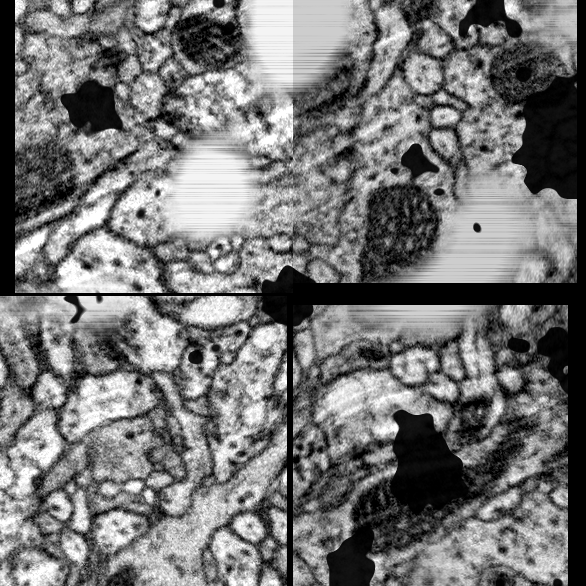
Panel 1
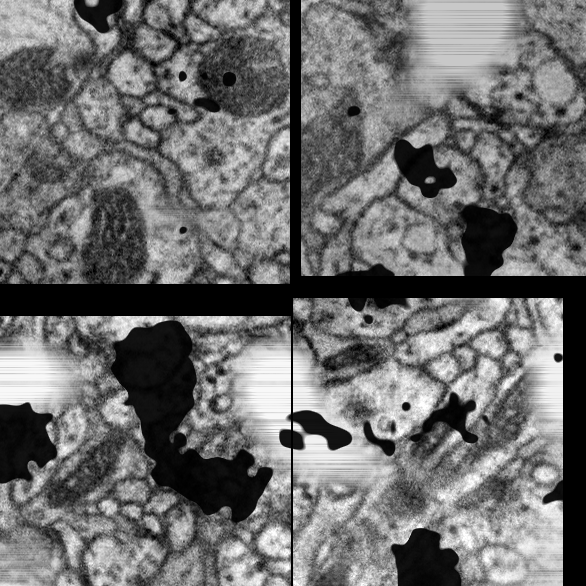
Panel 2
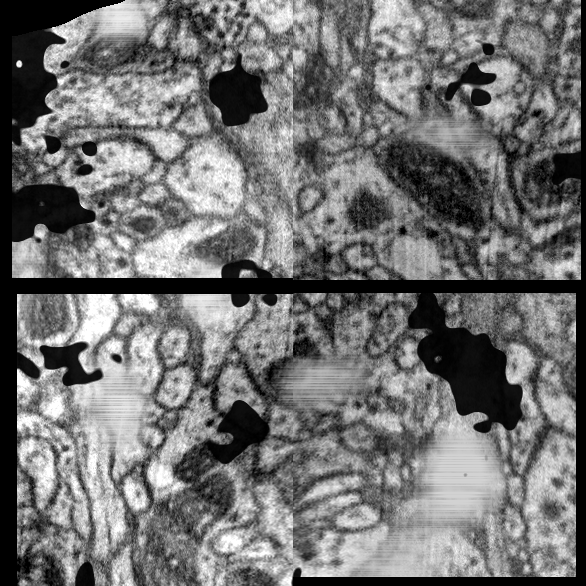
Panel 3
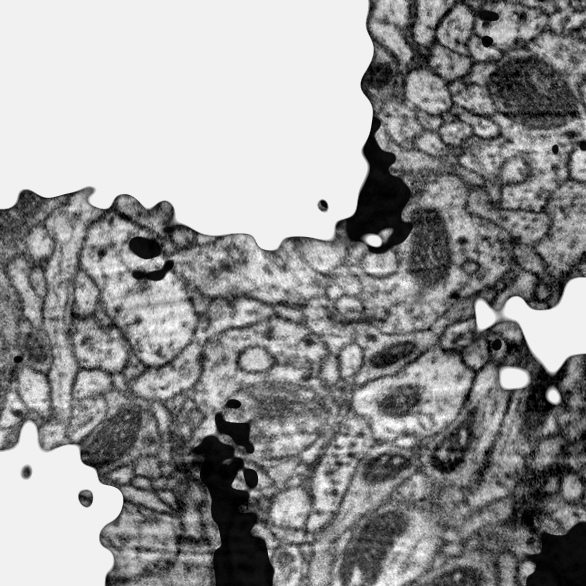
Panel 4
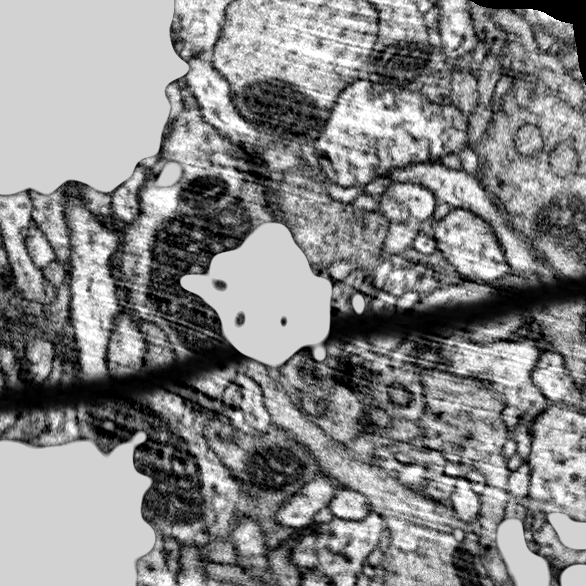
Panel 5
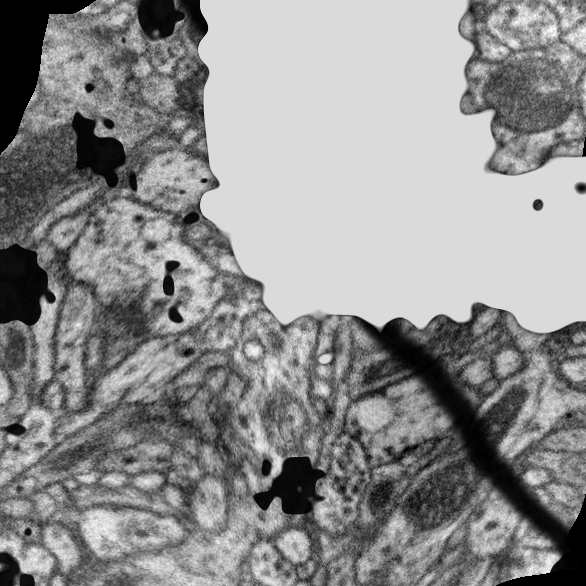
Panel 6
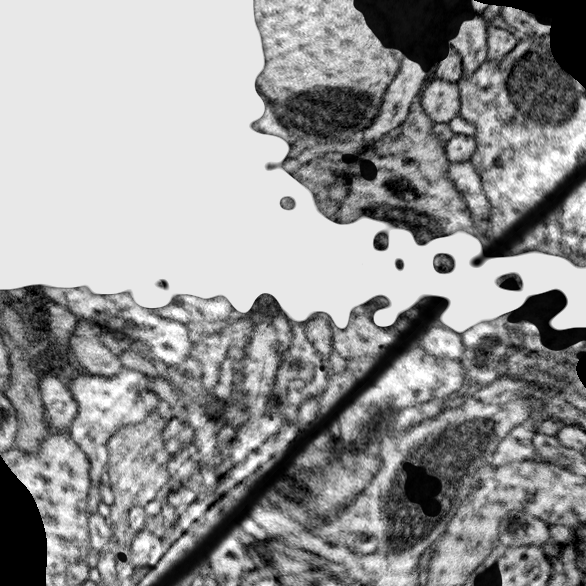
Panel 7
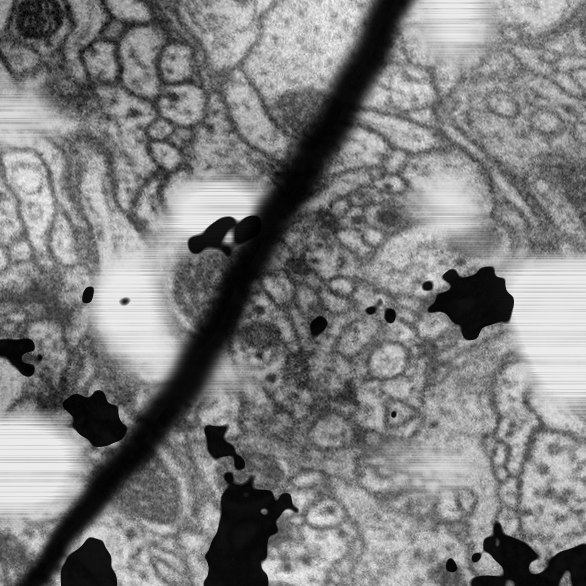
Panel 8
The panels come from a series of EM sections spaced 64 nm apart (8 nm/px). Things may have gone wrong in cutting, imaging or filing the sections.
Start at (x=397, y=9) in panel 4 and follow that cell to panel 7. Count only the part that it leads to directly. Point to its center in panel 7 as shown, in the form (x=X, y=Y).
(x=400, y=97)

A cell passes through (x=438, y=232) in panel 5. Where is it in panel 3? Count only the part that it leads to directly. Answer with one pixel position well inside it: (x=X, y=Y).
(x=211, y=178)

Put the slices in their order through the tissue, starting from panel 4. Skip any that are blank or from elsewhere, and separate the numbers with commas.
4, 2, 6, 1, 7, 5, 8, 3

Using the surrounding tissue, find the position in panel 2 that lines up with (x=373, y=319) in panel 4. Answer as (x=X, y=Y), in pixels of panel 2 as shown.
(x=327, y=318)

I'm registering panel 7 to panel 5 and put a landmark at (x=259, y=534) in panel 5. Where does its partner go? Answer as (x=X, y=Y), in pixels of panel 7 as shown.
(x=324, y=567)

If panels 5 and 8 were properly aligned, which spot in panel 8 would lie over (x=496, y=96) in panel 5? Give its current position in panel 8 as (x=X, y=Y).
(x=464, y=65)

